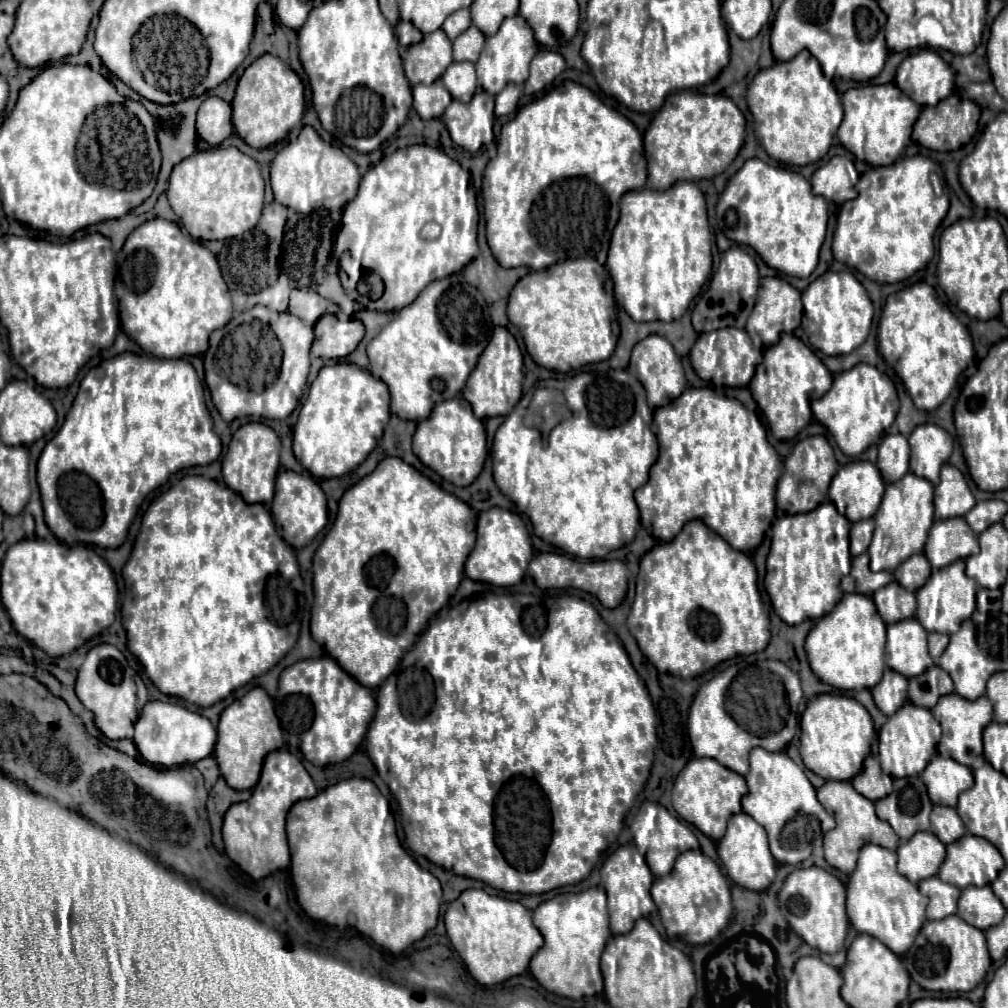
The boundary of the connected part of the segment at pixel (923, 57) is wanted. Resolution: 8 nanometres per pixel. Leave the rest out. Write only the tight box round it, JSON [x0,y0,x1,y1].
[895,49,953,105]

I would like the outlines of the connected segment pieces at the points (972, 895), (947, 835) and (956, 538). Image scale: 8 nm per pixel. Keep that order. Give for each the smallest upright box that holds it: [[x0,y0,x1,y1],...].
[[957,885,1005,931],[929,805,965,845],[925,519,977,567]]

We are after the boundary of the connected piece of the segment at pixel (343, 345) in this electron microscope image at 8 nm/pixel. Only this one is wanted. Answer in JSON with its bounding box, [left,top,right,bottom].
[311,314,363,359]

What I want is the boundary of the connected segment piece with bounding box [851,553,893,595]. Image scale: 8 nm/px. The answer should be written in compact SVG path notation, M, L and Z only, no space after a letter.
M867 553L853 557L851 577L855 579L857 593L863 593L863 595L873 595L873 591L877 591L877 589L885 587L885 583L893 581L893 575L889 571L875 573L869 569L869 555Z

